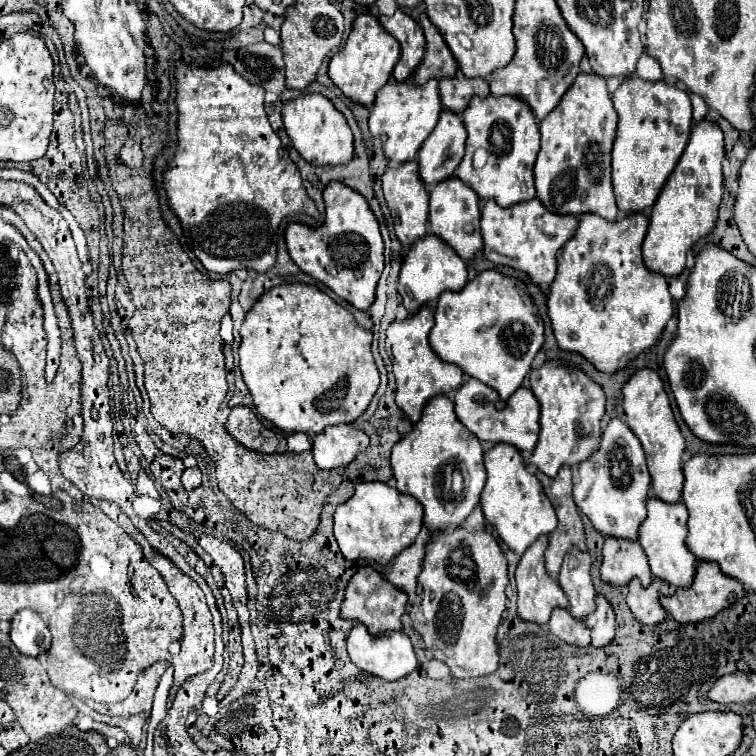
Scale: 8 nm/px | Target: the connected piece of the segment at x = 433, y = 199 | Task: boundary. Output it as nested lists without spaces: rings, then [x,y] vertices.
[[[458,178],[444,180],[430,188],[430,232],[442,238],[462,260],[472,260],[476,252],[482,250],[482,234],[480,234],[480,198],[472,188],[464,186]]]

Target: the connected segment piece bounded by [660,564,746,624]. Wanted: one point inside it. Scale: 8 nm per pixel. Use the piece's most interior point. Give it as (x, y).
(711, 592)

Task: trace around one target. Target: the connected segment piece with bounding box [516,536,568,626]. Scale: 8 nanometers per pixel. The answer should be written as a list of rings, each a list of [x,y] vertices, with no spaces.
[[[540,536],[520,558],[518,568],[516,568],[516,582],[518,582],[518,618],[524,622],[532,622],[538,626],[544,626],[550,618],[550,612],[554,608],[568,608],[568,598],[560,590],[558,582],[552,580],[546,574],[544,568],[544,552],[548,546],[548,538]]]

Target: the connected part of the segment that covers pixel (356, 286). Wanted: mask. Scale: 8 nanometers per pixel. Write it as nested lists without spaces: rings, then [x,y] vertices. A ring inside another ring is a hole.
[[[330,182],[324,188],[326,220],[320,228],[302,228],[290,222],[286,226],[286,246],[290,258],[312,278],[326,284],[334,294],[344,298],[358,310],[368,310],[374,302],[376,284],[384,268],[384,244],[378,220],[370,210],[366,198],[342,182]],[[298,234],[304,240],[298,240]],[[334,268],[338,274],[334,274]]]

